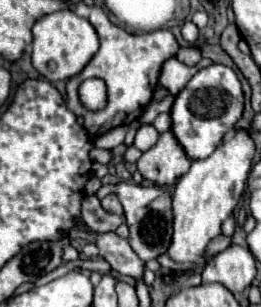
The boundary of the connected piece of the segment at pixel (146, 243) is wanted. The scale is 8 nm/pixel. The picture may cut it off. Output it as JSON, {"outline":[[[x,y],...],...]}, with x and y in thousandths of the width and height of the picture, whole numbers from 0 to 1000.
{"outline":[[[444,599],[444,606],[414,606],[414,632],[437,625],[452,638],[452,651],[475,671],[475,704],[483,704],[483,730],[498,743],[498,801],[506,814],[552,847],[590,847],[605,827],[636,821],[651,775],[659,775],[659,651],[651,632],[598,599],[567,599],[567,606],[536,606],[536,599]]]}

